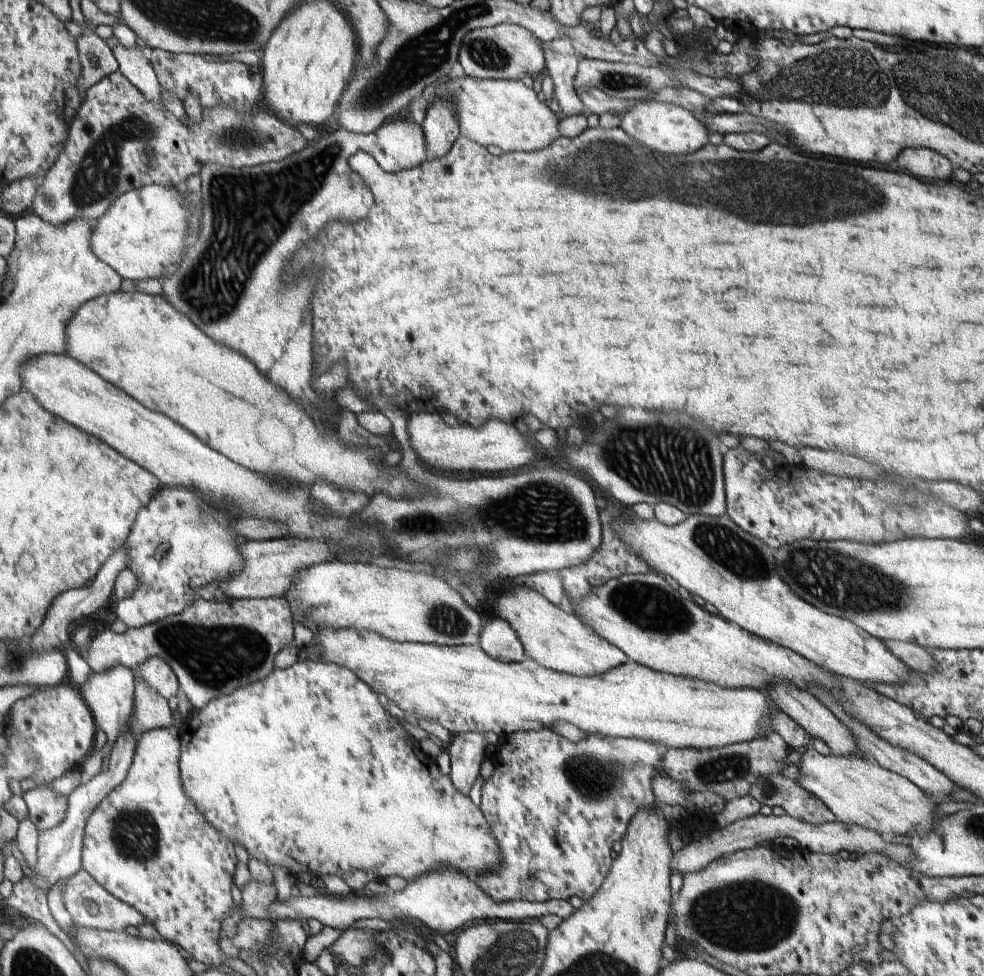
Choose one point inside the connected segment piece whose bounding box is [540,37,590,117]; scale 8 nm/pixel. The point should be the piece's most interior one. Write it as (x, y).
(562, 60)

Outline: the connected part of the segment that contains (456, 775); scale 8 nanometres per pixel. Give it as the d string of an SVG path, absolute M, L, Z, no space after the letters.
M463 733L454 736L451 742L448 754L452 772L449 778L456 790L469 796L476 778L480 775L480 764L489 753L489 746L484 733Z

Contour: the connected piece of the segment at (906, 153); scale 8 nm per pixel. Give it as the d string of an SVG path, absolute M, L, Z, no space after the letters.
M925 148L904 149L897 158L898 166L920 180L952 180L953 162L936 151Z

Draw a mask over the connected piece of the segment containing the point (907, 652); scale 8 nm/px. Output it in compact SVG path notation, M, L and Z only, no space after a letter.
M882 641L894 656L905 662L912 671L932 673L939 666L934 657L920 645L902 641Z

